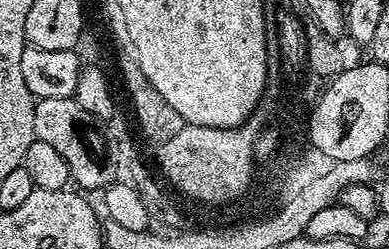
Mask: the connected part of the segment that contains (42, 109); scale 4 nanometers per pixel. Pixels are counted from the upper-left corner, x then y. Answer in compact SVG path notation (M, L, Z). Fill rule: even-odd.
M74 96L36 99L33 114L35 138L41 142L49 142L49 146L54 146L60 151L65 162L69 162L72 181L76 185L79 183L80 189L88 188L88 190L83 190L88 193L95 191L98 193L116 183L117 171L115 165L109 162L108 157L103 157L98 142L91 137L91 124L93 125L93 120L89 110L85 110L85 106L81 106L81 102L77 102Z

